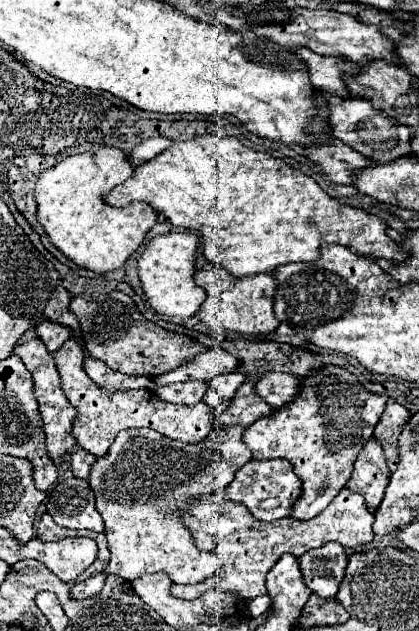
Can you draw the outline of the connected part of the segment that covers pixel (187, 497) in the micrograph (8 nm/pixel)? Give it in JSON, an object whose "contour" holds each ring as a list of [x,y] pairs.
{"contour":[[[247,379],[231,401],[231,407],[217,415],[215,431],[211,431],[205,443],[179,443],[151,429],[121,431],[109,453],[93,463],[89,475],[89,485],[97,497],[97,511],[105,521],[105,537],[111,551],[109,565],[105,571],[75,583],[71,599],[83,601],[97,595],[111,573],[127,581],[149,573],[165,573],[173,583],[193,585],[220,569],[223,564],[215,554],[199,551],[191,543],[191,533],[181,527],[179,511],[189,501],[227,487],[233,481],[235,473],[253,459],[243,443],[243,431],[271,413],[273,409],[259,397],[255,381]]]}

